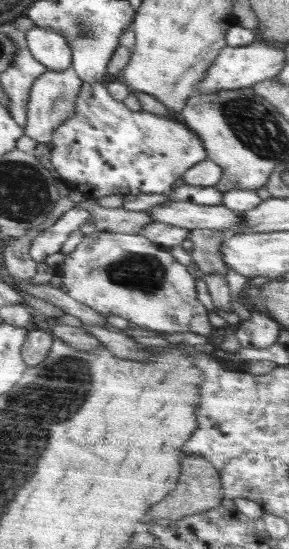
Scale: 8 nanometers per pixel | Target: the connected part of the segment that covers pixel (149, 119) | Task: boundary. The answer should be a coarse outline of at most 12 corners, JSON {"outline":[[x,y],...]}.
{"outline":[[83,83],[50,162],[70,191],[167,194],[207,158],[185,123]]}

